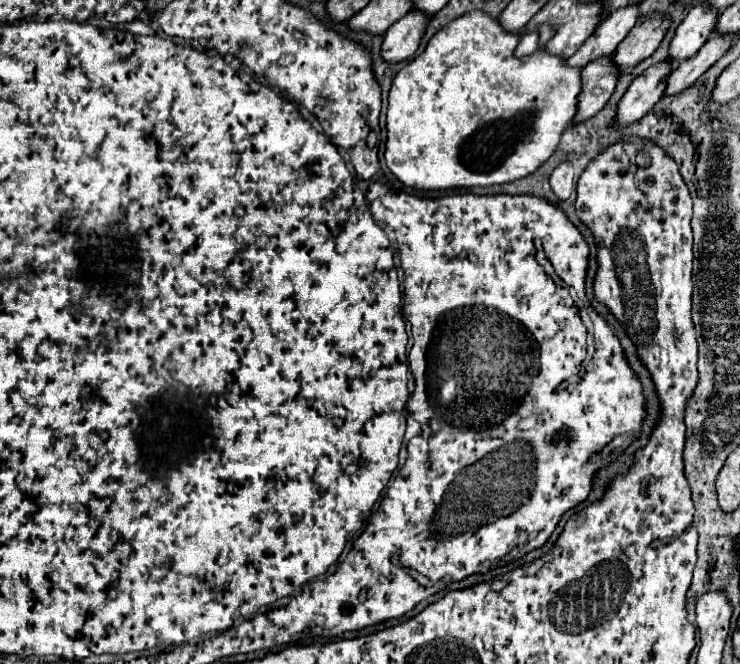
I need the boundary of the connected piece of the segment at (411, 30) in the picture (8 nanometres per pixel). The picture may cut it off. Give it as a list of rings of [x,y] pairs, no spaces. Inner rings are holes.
[[[412,8],[404,18],[392,24],[384,34],[382,58],[392,64],[400,60],[408,60],[418,50],[428,20],[430,18],[424,16],[424,12],[416,12],[416,8]]]

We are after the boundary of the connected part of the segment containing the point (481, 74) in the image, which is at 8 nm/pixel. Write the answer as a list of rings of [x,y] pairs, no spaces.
[[[466,12],[436,32],[426,50],[394,76],[388,96],[388,140],[384,156],[390,172],[402,184],[418,190],[504,184],[532,174],[554,154],[560,136],[576,114],[582,68],[568,68],[566,58],[544,50],[546,42],[556,34],[550,24],[542,24],[538,34],[538,52],[516,58],[514,48],[522,32],[504,30],[486,12]]]

